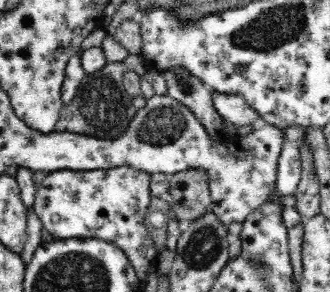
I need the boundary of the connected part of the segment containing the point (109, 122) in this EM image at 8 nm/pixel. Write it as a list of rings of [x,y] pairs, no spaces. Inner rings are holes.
[[[129,54],[125,62],[108,62],[101,70],[86,73],[77,90],[77,96],[67,106],[63,105],[61,108],[54,131],[113,139],[115,135],[126,130],[129,120],[136,112],[135,107],[131,105],[132,97],[123,86],[124,74],[127,71],[135,71],[143,76],[147,69],[149,68],[140,54]]]

